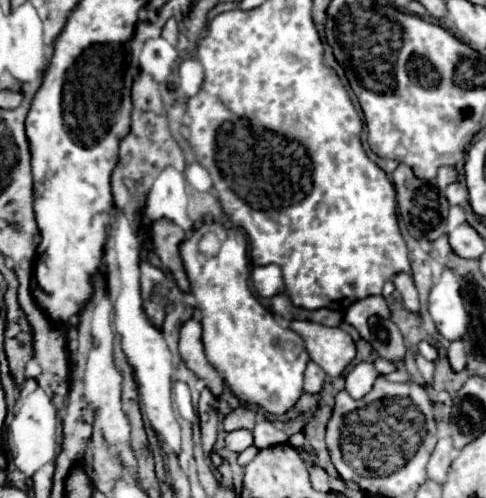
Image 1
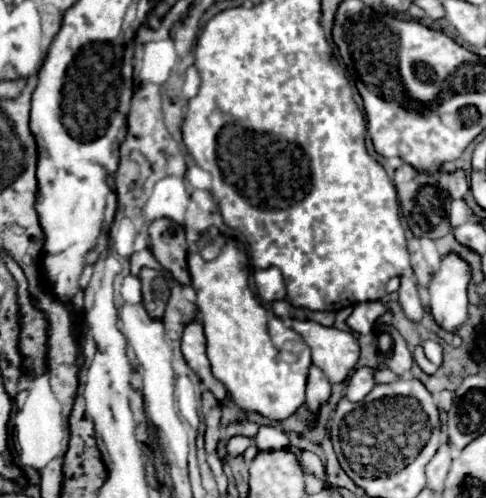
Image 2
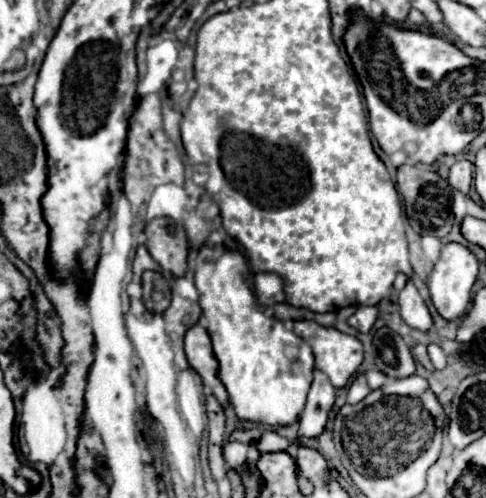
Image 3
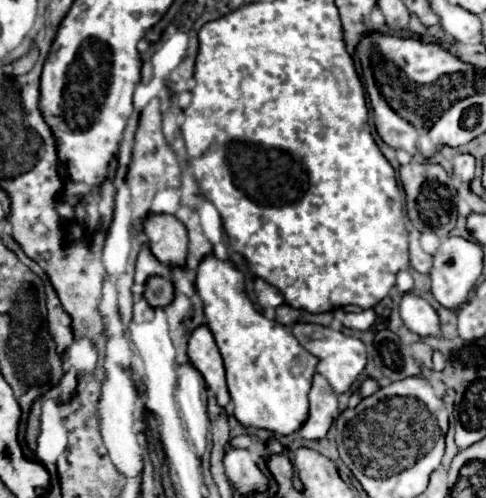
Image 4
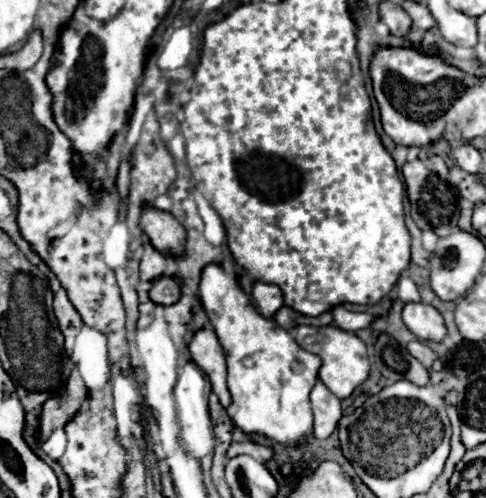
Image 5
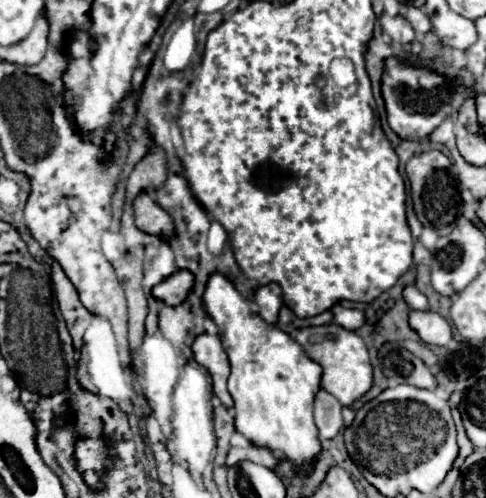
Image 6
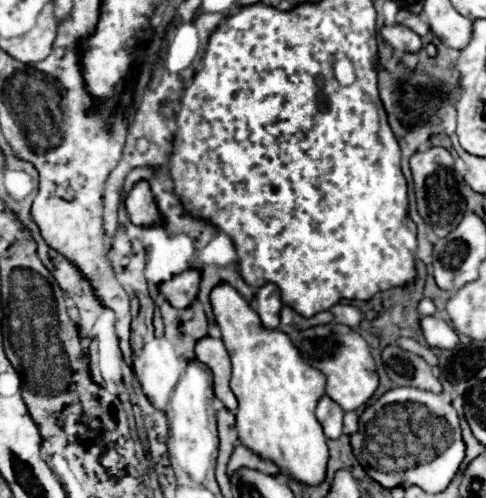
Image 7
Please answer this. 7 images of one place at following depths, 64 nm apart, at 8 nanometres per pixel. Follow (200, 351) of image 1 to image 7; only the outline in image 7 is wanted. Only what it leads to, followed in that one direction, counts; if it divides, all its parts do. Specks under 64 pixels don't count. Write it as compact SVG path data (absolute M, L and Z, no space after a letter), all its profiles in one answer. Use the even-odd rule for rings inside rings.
M204 336L196 342L196 358L206 364L214 374L214 394L228 410L236 410L238 402L228 386L230 382L230 356L220 338Z

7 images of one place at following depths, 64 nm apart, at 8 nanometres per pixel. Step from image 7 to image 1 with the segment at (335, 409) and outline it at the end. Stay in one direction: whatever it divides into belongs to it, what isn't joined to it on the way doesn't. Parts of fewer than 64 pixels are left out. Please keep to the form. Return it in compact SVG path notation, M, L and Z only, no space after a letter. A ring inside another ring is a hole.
M308 362L306 366L306 372L304 372L304 390L310 392L310 394L318 394L322 390L322 384L324 384L324 370L318 366L318 364L312 364Z

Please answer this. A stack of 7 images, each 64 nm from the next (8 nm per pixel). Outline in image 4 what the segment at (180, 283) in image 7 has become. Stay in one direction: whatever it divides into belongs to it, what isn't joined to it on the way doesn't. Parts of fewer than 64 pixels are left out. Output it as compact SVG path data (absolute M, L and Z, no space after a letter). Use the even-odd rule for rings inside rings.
M150 276L146 280L144 298L152 308L166 308L174 300L174 286L162 276Z

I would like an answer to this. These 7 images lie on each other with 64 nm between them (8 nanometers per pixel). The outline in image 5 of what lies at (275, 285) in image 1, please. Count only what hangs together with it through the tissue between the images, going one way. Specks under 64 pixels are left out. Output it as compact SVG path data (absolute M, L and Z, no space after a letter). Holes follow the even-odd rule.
M264 282L254 284L252 298L254 298L254 304L256 304L256 308L258 308L258 312L262 316L276 314L284 304L282 290L278 286L274 286L274 284L264 284Z

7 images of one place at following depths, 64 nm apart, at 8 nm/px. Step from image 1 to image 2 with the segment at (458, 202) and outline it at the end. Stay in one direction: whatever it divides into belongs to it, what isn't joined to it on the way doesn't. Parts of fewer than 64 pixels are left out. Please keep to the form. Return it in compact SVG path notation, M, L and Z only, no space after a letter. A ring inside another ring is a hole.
M462 170L448 174L448 178L446 178L446 190L450 192L450 196L452 196L454 200L464 198L464 196L470 192L468 180L464 178L464 172L462 172Z

